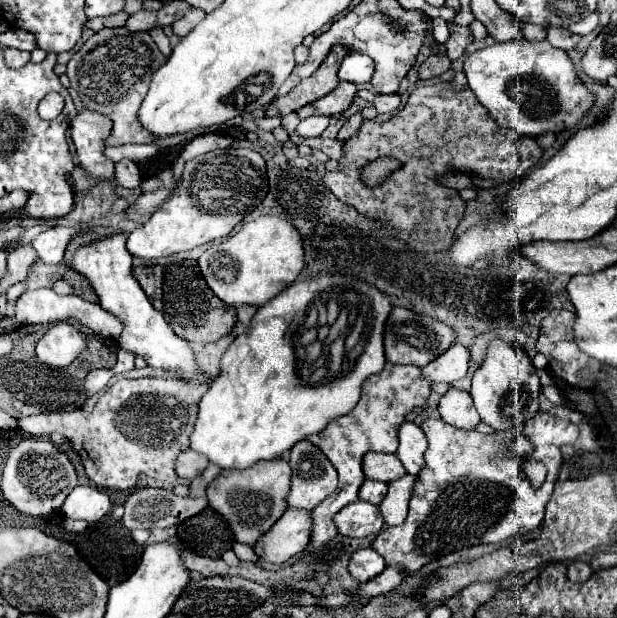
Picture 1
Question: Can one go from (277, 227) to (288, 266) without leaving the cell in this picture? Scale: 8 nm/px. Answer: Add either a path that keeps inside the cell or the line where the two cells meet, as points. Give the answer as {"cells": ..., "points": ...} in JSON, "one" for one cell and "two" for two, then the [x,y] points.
{"cells":"one","points":[[289,246]]}

